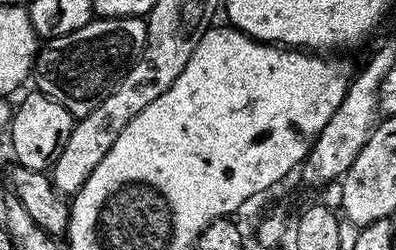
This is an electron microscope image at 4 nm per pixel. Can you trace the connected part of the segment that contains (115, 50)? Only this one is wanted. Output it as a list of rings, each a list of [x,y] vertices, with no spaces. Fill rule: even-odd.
[[[93,17],[77,31],[49,39],[39,48],[34,68],[35,86],[74,117],[90,113],[114,93],[126,73],[140,60],[147,40],[148,25],[143,18]]]

